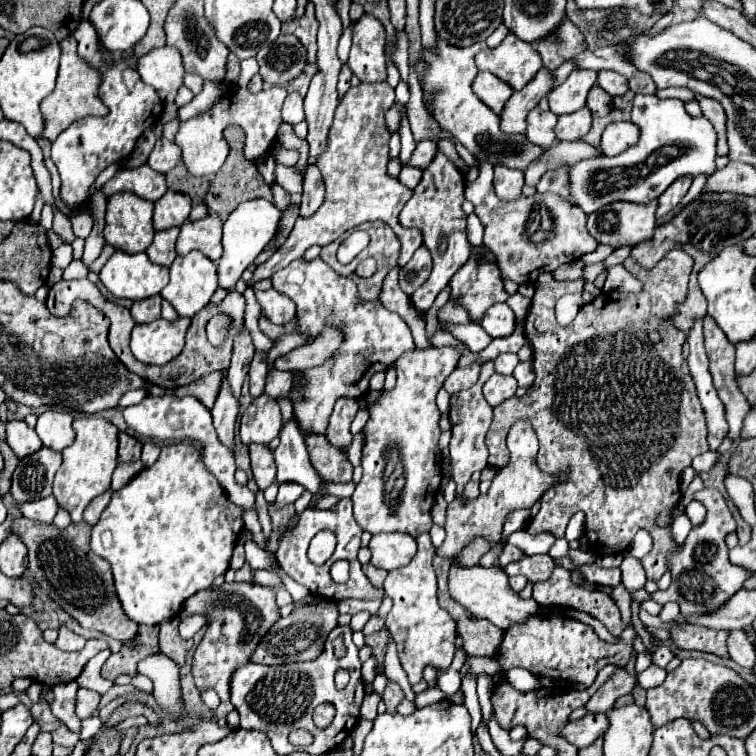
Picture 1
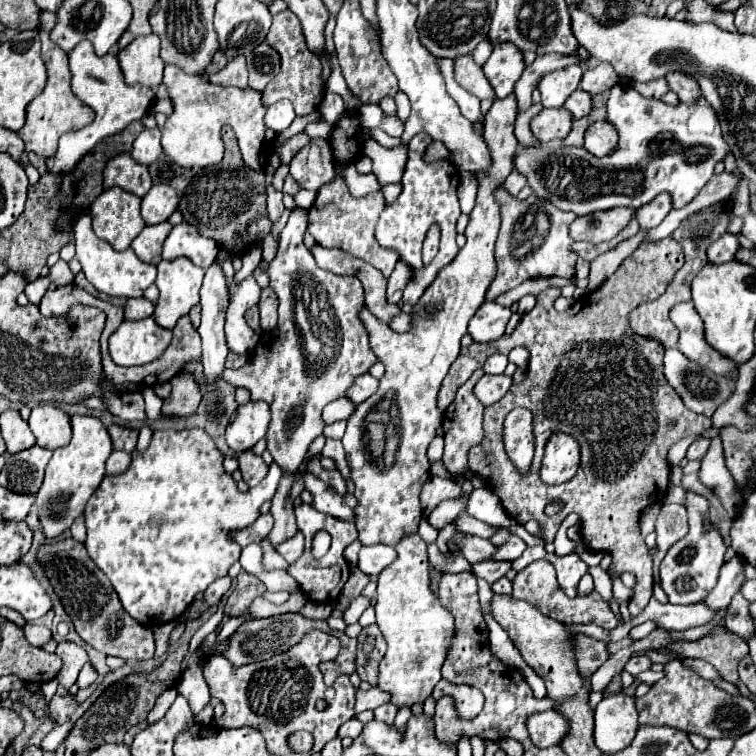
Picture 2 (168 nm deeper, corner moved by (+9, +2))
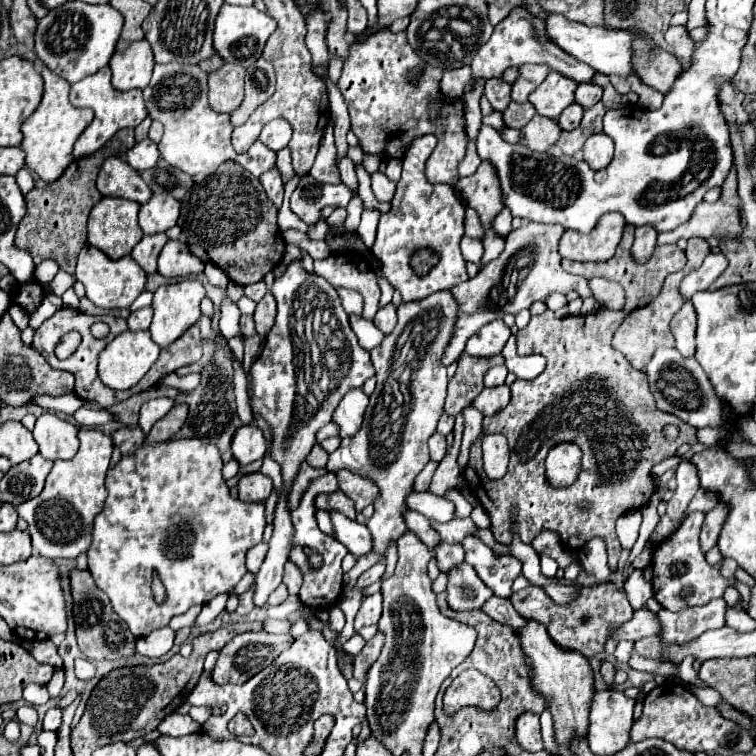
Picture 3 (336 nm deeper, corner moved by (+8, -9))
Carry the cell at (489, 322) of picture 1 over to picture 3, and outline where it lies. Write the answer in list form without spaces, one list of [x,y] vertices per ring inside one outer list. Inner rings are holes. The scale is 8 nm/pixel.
[[[496,319],[486,327],[482,327],[476,335],[472,335],[464,351],[474,357],[492,357],[504,349],[508,337],[510,337],[510,327],[502,319]]]

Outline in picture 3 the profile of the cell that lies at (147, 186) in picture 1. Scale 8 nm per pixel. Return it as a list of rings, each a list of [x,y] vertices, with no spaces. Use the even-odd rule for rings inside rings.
[[[106,159],[98,173],[98,191],[106,197],[122,197],[136,203],[146,203],[152,197],[150,187],[142,181],[140,173],[134,171],[124,159]]]

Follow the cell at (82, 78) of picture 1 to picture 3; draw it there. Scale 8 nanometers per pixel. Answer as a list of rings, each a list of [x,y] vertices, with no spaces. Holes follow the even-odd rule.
[[[42,67],[42,77],[44,77],[44,97],[34,115],[30,115],[22,123],[22,149],[26,151],[26,165],[44,181],[52,183],[66,171],[66,167],[72,163],[72,147],[76,139],[82,135],[82,131],[90,125],[92,121],[92,111],[90,109],[76,109],[68,101],[68,91],[70,83],[50,71],[48,67]]]

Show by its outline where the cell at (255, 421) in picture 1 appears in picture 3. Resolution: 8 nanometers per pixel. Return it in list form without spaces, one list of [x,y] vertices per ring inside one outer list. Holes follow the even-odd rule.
[[[254,423],[242,425],[232,439],[232,453],[242,467],[256,459],[262,459],[266,455],[266,449],[268,449],[268,441],[262,429]]]

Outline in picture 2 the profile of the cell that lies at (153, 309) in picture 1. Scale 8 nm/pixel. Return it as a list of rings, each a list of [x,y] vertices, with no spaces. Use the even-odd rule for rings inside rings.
[[[129,298],[125,304],[125,320],[141,320],[151,316],[155,310],[153,302],[149,302],[147,298]]]

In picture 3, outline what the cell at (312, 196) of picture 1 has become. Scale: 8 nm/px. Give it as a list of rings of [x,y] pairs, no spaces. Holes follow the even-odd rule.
[[[290,261],[286,271],[274,279],[272,285],[272,295],[278,301],[278,315],[276,315],[276,323],[270,329],[270,333],[266,335],[266,343],[264,349],[260,353],[260,357],[252,363],[250,367],[250,405],[252,405],[252,413],[262,417],[272,431],[272,443],[270,443],[270,457],[282,467],[282,491],[278,495],[278,503],[274,507],[274,519],[272,519],[272,539],[270,539],[270,549],[266,553],[266,559],[256,575],[256,595],[254,595],[254,603],[258,607],[266,605],[268,595],[282,583],[282,573],[284,573],[284,563],[288,561],[288,555],[294,547],[294,525],[290,519],[290,509],[288,509],[288,495],[292,489],[292,483],[300,471],[302,461],[306,459],[306,455],[310,453],[310,449],[316,445],[316,433],[320,427],[324,427],[330,419],[334,409],[338,407],[340,399],[354,387],[362,387],[364,381],[368,377],[374,375],[374,367],[370,361],[370,353],[366,349],[360,347],[346,311],[342,309],[342,301],[338,299],[338,291],[322,277],[308,273],[300,261]],[[306,325],[312,327],[312,335],[310,339],[306,339]]]

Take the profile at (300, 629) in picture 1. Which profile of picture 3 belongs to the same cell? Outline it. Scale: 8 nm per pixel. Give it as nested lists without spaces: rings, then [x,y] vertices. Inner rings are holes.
[[[250,631],[250,633],[240,633],[236,635],[220,653],[218,663],[212,671],[212,679],[218,685],[224,683],[246,683],[250,677],[254,677],[258,671],[262,671],[264,667],[268,667],[282,651],[286,651],[290,645],[294,643],[292,635],[274,635],[274,633],[266,633],[266,631]]]

